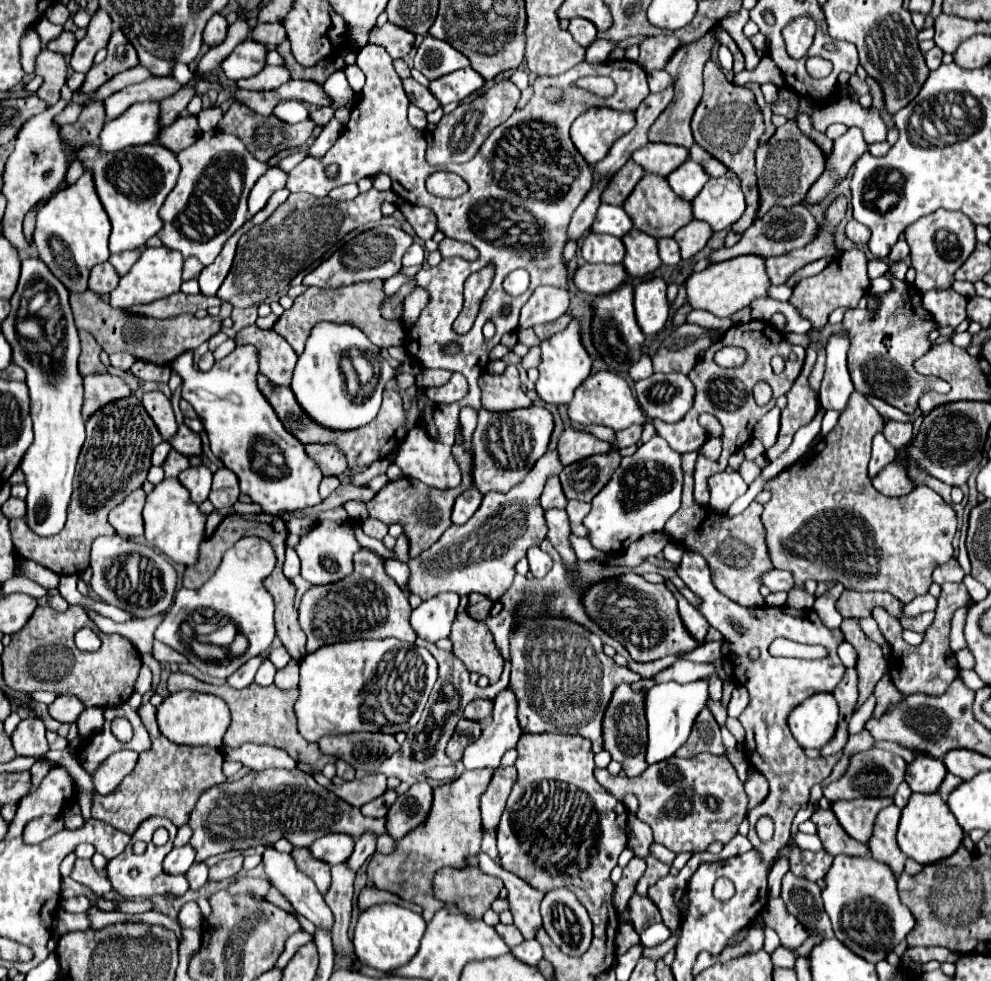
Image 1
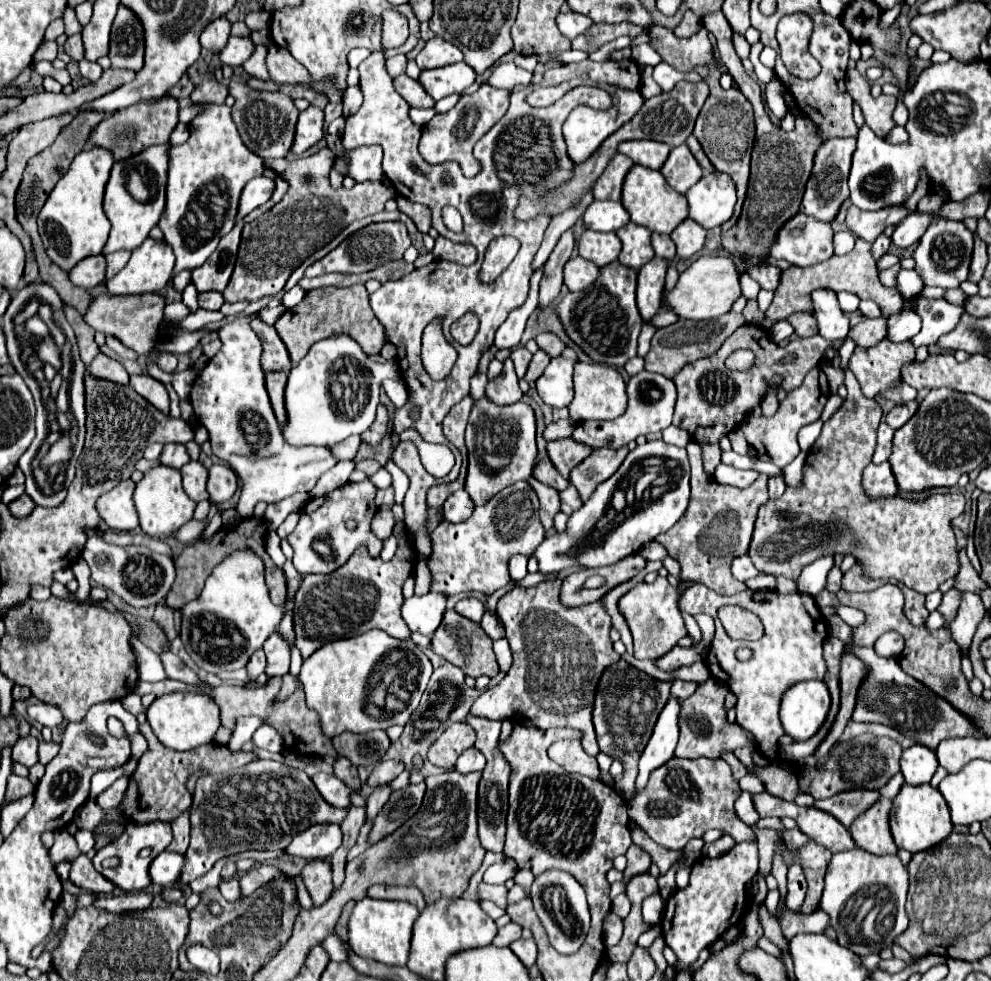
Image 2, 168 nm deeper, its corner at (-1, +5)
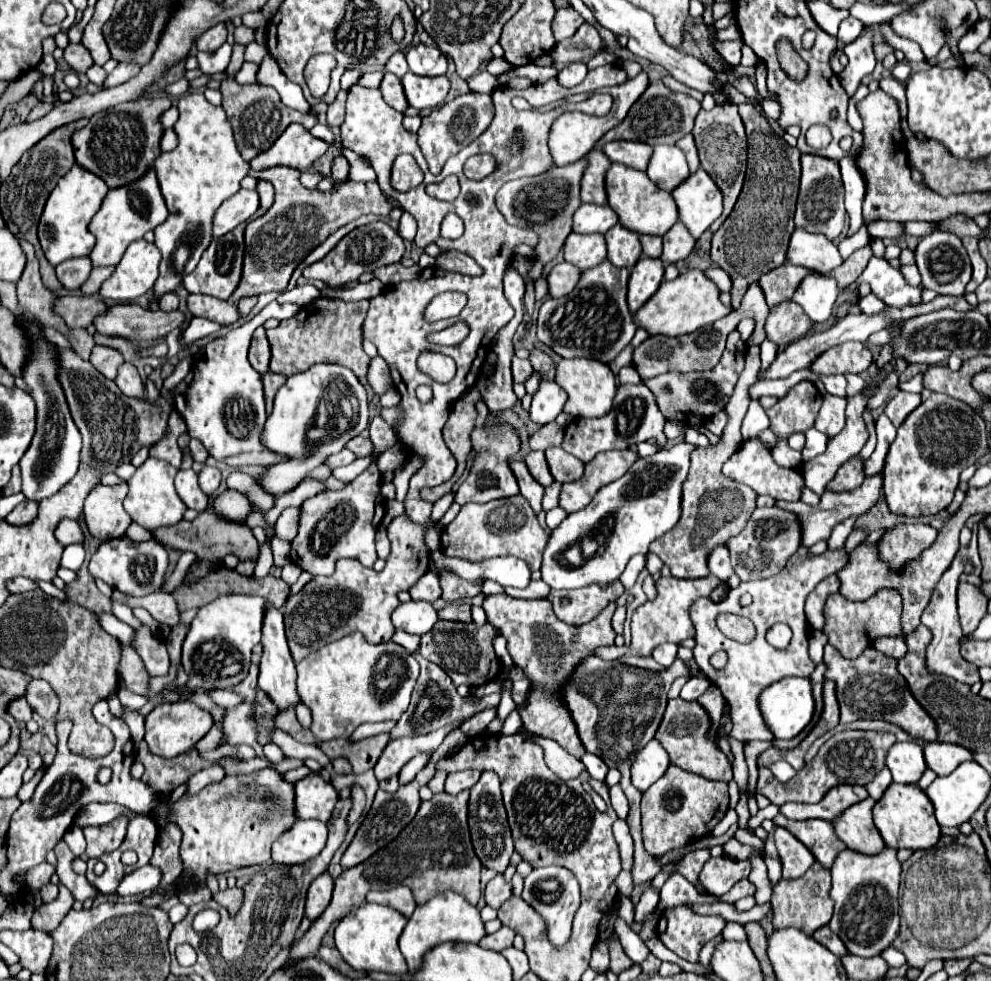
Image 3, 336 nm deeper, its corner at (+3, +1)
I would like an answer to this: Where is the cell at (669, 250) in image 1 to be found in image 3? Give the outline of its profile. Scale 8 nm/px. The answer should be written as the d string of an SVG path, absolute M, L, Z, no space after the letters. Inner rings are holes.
M639 236L643 246L643 256L659 258L661 256L661 236Z

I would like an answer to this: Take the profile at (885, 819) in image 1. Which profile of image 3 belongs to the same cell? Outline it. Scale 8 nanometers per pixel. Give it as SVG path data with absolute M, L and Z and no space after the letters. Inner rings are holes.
M865 798L853 806L849 806L841 816L831 820L835 834L839 840L847 844L847 848L855 852L865 852L865 854L879 854L885 848L885 842L881 840L881 834L877 832L871 810L873 810L875 800Z

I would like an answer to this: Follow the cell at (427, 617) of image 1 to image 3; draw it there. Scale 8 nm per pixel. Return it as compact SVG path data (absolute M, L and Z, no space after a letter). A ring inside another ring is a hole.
M409 600L407 604L399 604L399 608L393 612L393 626L417 636L429 632L435 622L437 612L429 602Z

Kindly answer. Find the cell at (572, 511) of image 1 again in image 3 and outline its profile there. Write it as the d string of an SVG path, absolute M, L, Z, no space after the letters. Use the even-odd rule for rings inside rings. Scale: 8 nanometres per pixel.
M557 482L545 486L545 494L543 494L543 510L551 510L551 508L559 506L559 490L561 490L561 484L557 484Z

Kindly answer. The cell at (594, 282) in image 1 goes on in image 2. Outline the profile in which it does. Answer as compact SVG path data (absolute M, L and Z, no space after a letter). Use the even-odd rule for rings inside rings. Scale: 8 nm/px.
M577 256L565 264L565 286L571 292L581 292L589 288L599 274L601 274L601 268L597 264Z

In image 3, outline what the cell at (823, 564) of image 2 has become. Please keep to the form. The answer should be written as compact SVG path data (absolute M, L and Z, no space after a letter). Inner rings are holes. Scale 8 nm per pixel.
M849 518L849 520L843 520L841 524L837 524L829 536L829 550L837 550L841 548L841 544L845 544L847 536L853 532L855 528L855 520L857 518Z

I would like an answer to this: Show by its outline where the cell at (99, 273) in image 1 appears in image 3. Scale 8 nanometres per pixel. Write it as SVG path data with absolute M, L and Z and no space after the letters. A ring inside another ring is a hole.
M71 258L71 260L57 264L55 270L57 270L57 278L63 284L63 288L79 290L79 286L85 282L85 278L89 278L93 266L91 266L89 258Z

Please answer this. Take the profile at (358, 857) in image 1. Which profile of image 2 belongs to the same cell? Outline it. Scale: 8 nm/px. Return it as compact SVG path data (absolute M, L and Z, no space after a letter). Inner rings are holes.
M381 786L381 788L377 788L377 790L367 798L367 806L365 806L367 820L371 820L371 822L375 820L377 812L381 812L381 806L385 806L385 802L387 802L389 794L391 794L389 786Z

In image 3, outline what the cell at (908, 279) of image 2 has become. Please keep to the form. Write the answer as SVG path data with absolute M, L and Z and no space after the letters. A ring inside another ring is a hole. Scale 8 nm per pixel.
M913 264L913 266L903 266L903 268L901 268L901 274L905 276L905 280L907 280L911 286L919 286L919 284L921 284L921 276L919 276L919 270L917 270L915 264Z

